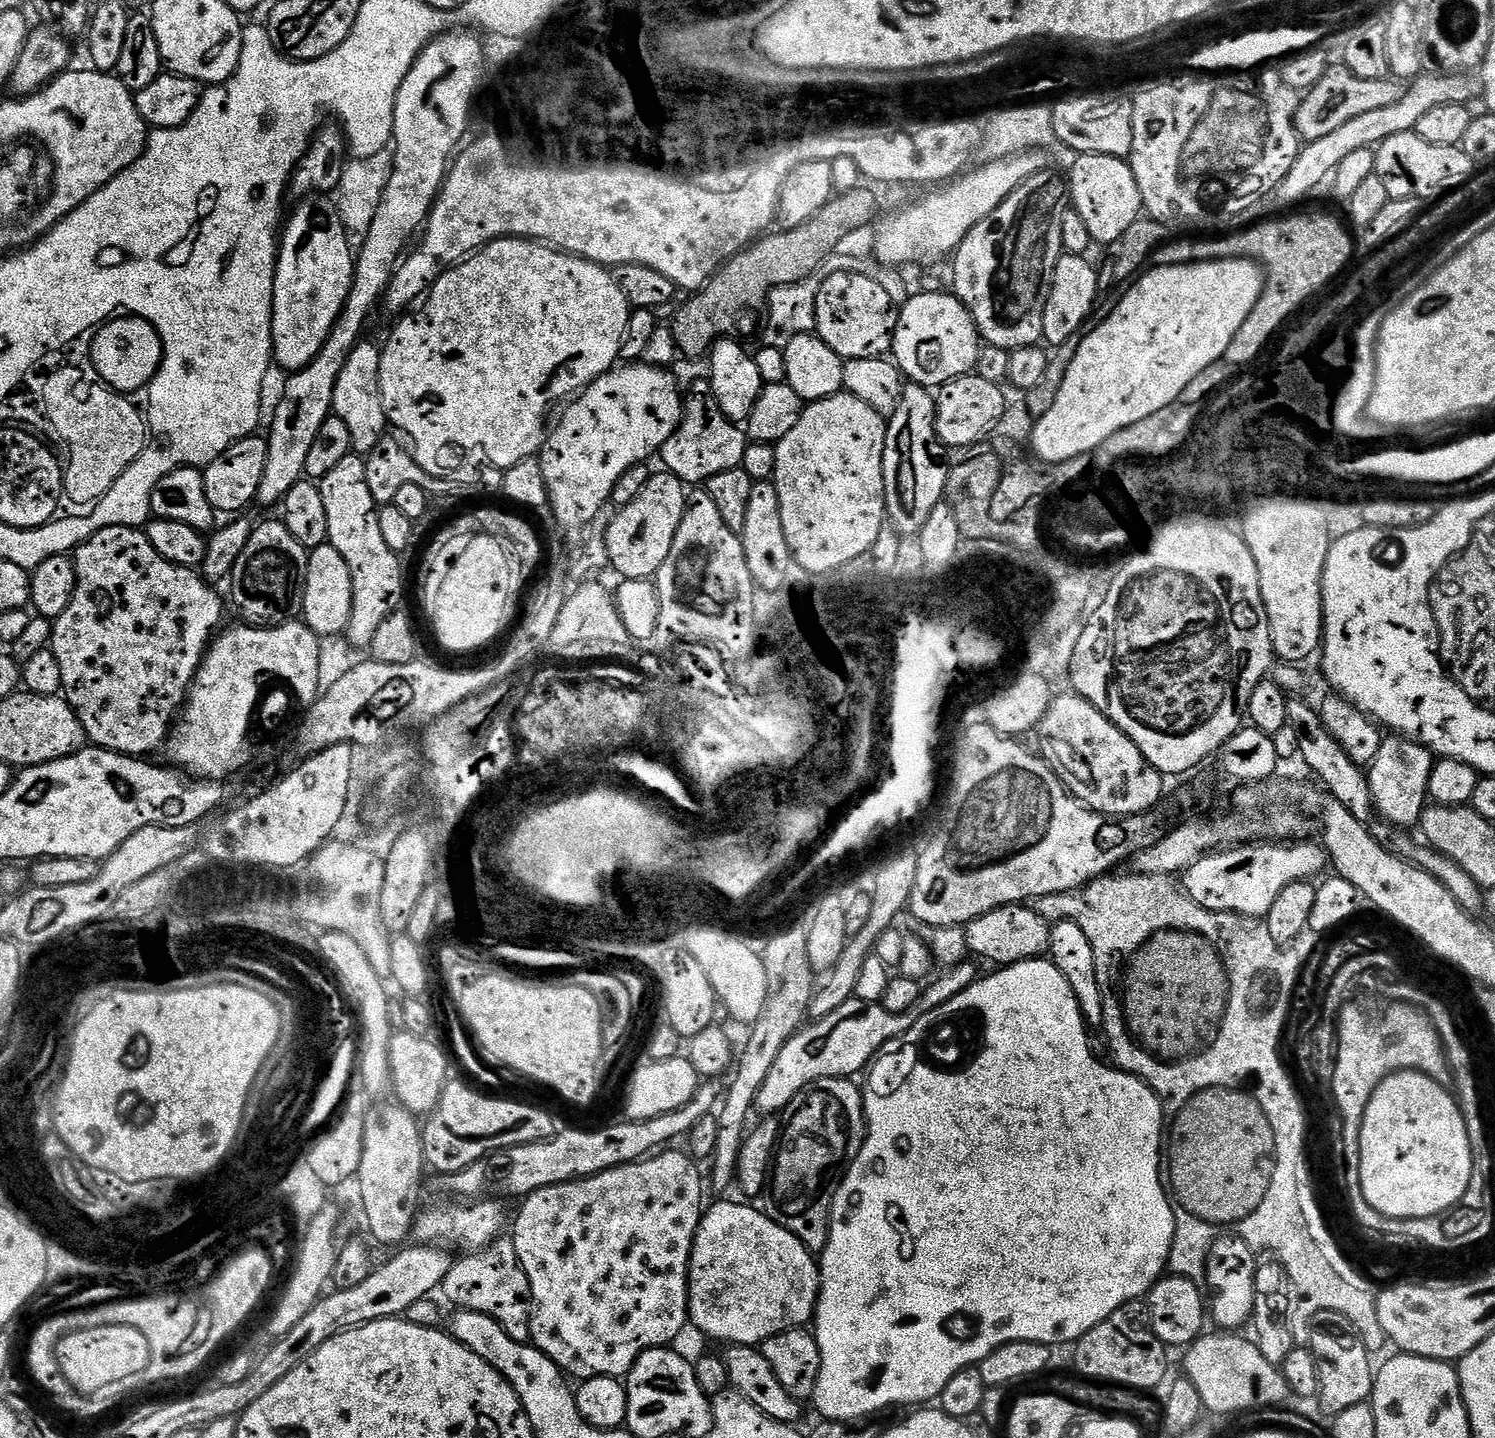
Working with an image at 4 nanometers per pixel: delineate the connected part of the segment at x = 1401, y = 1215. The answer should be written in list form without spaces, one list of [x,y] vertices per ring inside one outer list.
[[[1396,1072],[1372,1092],[1360,1135],[1360,1185],[1378,1214],[1395,1220],[1430,1220],[1455,1208],[1470,1186],[1472,1151],[1464,1115],[1453,1093],[1421,1072]]]

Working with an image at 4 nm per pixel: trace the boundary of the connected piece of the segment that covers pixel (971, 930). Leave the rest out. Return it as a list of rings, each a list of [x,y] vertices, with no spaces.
[[[1030,906],[995,908],[963,925],[964,941],[973,957],[981,956],[996,964],[992,966],[1007,966],[1043,957],[1051,946],[1052,927],[1050,921],[1039,916]]]

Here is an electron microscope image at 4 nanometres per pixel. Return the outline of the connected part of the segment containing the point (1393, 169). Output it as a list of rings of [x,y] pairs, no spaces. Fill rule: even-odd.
[[[1415,130],[1394,134],[1375,149],[1376,171],[1374,175],[1386,182],[1388,199],[1414,198],[1421,202],[1435,202],[1441,196],[1463,188],[1471,181],[1478,165],[1466,158],[1459,146],[1434,146],[1418,138]],[[1428,200],[1428,201],[1427,201]]]

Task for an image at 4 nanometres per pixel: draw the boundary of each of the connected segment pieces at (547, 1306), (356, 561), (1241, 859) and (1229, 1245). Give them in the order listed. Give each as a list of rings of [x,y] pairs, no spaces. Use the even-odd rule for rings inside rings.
[[[661,1150],[645,1159],[636,1160],[632,1164],[623,1164],[617,1168],[611,1168],[605,1172],[599,1172],[596,1176],[587,1176],[584,1180],[572,1180],[568,1184],[555,1184],[549,1188],[543,1188],[542,1190],[534,1190],[528,1196],[523,1197],[522,1203],[524,1204],[520,1208],[520,1213],[515,1213],[514,1223],[510,1228],[510,1239],[514,1250],[518,1254],[518,1262],[522,1262],[522,1270],[526,1270],[526,1278],[530,1282],[530,1294],[532,1295],[532,1321],[530,1322],[530,1340],[531,1343],[536,1345],[538,1350],[542,1350],[542,1354],[549,1356],[556,1365],[559,1366],[560,1371],[567,1374],[569,1377],[577,1376],[577,1381],[583,1382],[594,1378],[595,1376],[614,1376],[617,1378],[627,1377],[629,1370],[634,1366],[634,1362],[642,1355],[646,1350],[651,1348],[663,1348],[671,1345],[671,1340],[676,1340],[680,1336],[680,1331],[683,1330],[684,1324],[689,1323],[688,1319],[688,1263],[690,1262],[690,1254],[692,1253],[692,1247],[694,1246],[694,1238],[696,1237],[696,1231],[700,1225],[700,1217],[704,1215],[706,1211],[706,1203],[704,1204],[704,1184],[706,1188],[706,1180],[700,1177],[700,1168],[687,1156],[684,1152],[672,1152],[673,1150]]]
[[[353,454],[342,458],[326,478],[319,481],[322,490],[322,502],[326,502],[326,524],[328,543],[346,558],[354,582],[354,602],[352,620],[348,623],[346,639],[356,650],[371,649],[374,634],[378,626],[390,618],[403,604],[404,568],[400,565],[401,557],[382,539],[382,530],[378,526],[378,506],[370,486],[366,482],[366,463]]]
[[[1245,842],[1227,850],[1209,852],[1182,874],[1182,887],[1190,899],[1198,902],[1198,906],[1211,912],[1233,912],[1249,918],[1263,918],[1267,916],[1270,906],[1274,906],[1278,894],[1286,890],[1286,886],[1303,880],[1315,881],[1316,876],[1325,875],[1324,867],[1329,867],[1328,854],[1319,843],[1300,843],[1304,842]]]
[[[1233,1234],[1216,1240],[1208,1252],[1208,1275],[1206,1277],[1206,1300],[1210,1305],[1210,1320],[1220,1330],[1240,1330],[1252,1319],[1256,1297],[1257,1253],[1245,1240]]]

